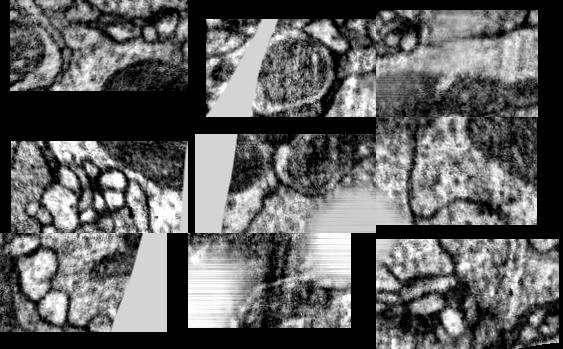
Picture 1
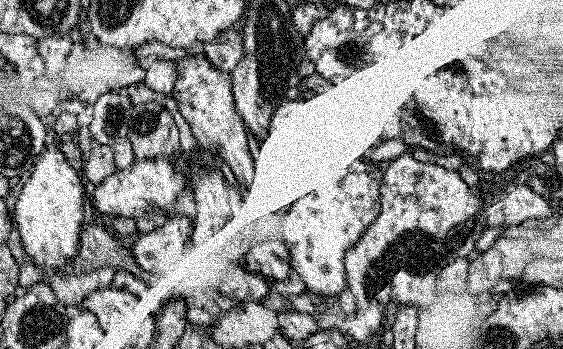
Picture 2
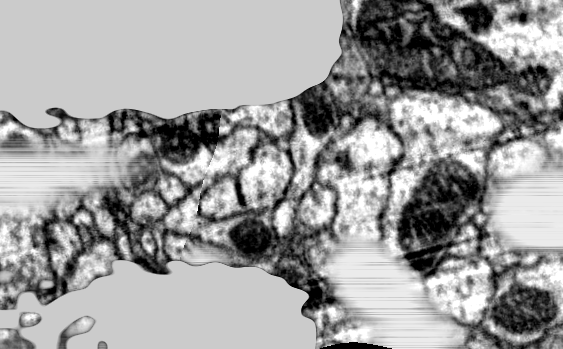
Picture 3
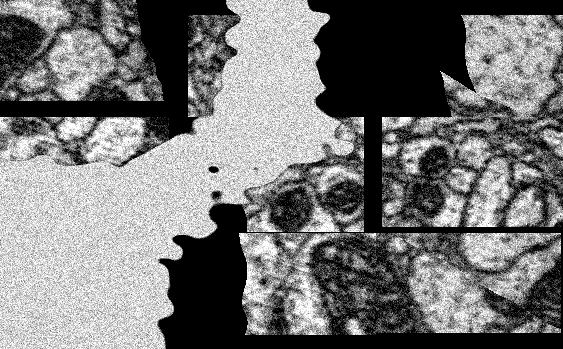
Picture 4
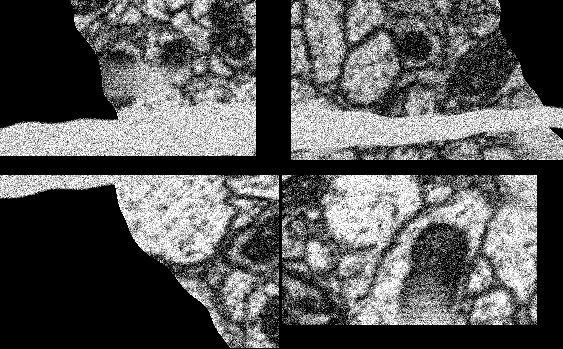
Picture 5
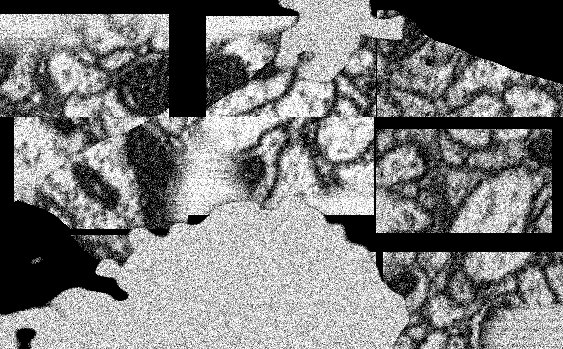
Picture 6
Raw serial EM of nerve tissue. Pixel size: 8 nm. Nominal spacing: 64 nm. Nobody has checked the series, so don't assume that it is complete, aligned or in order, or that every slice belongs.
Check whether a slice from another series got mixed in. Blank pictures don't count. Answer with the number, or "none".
1

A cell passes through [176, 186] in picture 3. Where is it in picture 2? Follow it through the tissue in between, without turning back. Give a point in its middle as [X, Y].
[123, 151]

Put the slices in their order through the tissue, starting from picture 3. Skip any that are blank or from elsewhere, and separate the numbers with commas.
3, 4, 5, 6, 2

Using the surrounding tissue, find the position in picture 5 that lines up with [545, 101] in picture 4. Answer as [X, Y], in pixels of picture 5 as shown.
[228, 230]

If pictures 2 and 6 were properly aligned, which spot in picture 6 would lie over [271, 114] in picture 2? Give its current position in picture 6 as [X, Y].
[247, 158]

